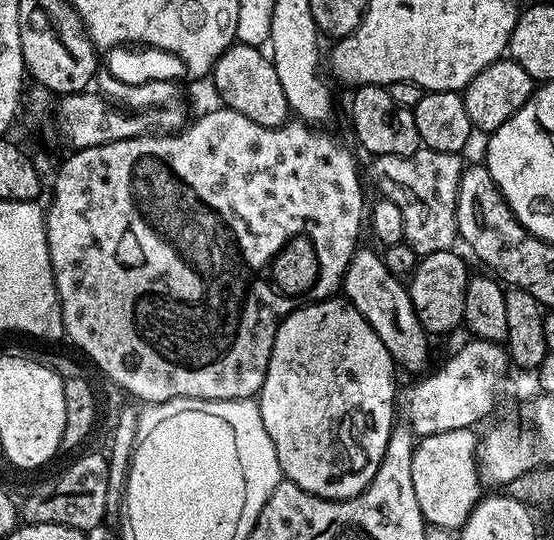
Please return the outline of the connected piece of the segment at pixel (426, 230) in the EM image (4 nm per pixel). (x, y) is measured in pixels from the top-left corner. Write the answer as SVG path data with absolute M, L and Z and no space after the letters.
M422 146L412 156L374 157L375 184L383 188L382 195L386 199L397 202L397 210L401 210L401 218L405 218L403 239L415 251L416 257L422 258L434 252L449 252L456 247L459 231L455 215L457 214L457 190L465 167L463 158L462 155L453 152L438 152Z

